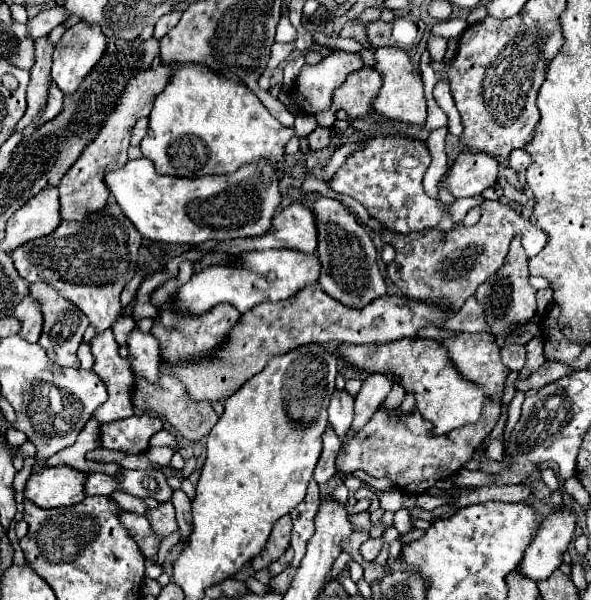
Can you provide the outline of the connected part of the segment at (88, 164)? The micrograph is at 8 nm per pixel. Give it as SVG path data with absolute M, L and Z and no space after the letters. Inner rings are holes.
M158 65L156 69L144 69L134 79L128 81L128 85L122 93L122 99L118 101L118 107L106 119L96 141L92 141L88 145L88 149L84 149L84 155L80 155L80 161L76 161L76 165L72 165L72 169L68 169L68 173L62 177L62 181L58 185L60 217L64 221L82 221L88 213L96 213L106 205L110 191L104 183L104 173L108 169L118 169L124 165L124 161L128 161L128 145L130 145L132 127L140 117L150 115L156 95L166 87L166 83L170 79L172 67L174 65Z

